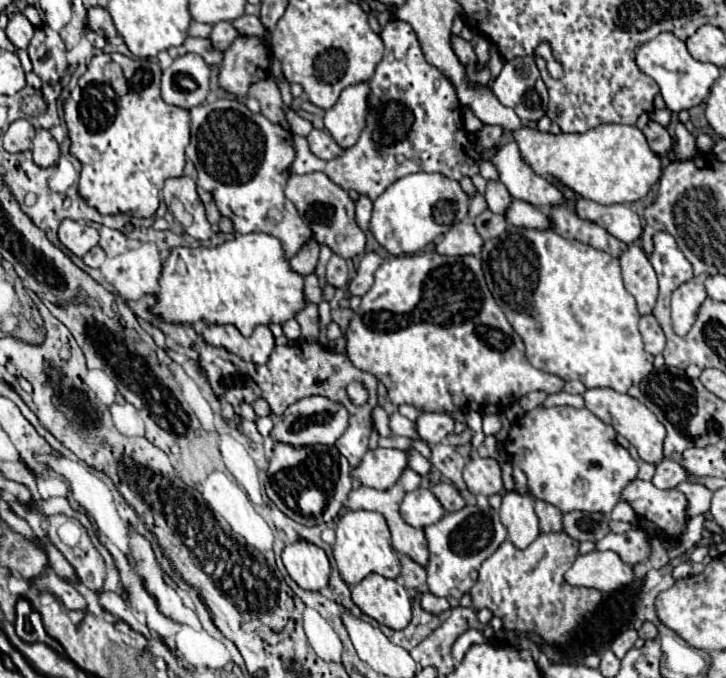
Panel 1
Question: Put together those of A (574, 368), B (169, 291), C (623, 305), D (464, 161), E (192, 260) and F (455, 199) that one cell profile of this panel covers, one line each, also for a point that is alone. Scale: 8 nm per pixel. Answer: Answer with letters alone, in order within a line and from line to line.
A C
B E
D
F

